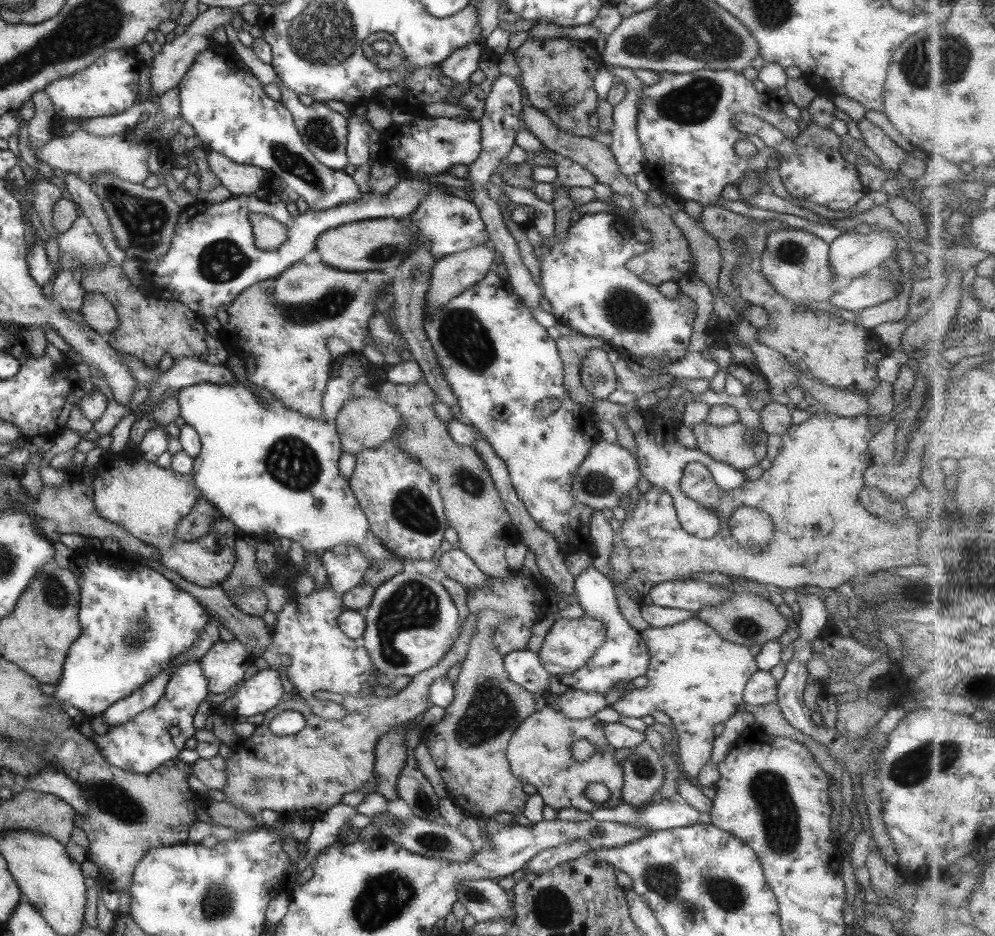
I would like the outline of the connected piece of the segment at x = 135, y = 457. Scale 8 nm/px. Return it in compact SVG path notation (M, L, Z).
M136 449L112 453L100 457L92 475L92 503L97 517L101 517L124 529L143 544L157 550L159 563L187 580L187 582L210 588L225 580L235 562L223 560L223 572L205 572L197 566L185 566L187 560L171 560L167 554L175 548L175 526L181 518L187 517L191 507L201 497L190 474L179 474L171 468L159 468L154 462L147 462Z

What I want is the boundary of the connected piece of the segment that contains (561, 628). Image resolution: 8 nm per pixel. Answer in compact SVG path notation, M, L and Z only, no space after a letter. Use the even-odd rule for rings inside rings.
M583 615L575 619L556 618L545 635L537 656L543 670L550 675L573 674L585 667L593 653L601 647L604 637L604 624L601 619Z

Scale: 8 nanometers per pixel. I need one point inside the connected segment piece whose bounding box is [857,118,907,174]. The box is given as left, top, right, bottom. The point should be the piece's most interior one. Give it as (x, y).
(890, 156)

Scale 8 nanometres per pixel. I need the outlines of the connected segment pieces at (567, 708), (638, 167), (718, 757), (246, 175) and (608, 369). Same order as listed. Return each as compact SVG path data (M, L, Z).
M569 689L558 695L558 700L551 702L550 706L563 716L580 719L593 716L597 710L603 710L609 705L605 701L605 693Z
M610 68L613 76L621 79L623 86L625 86L625 98L619 102L615 107L613 107L613 123L610 127L611 144L608 146L609 150L612 152L613 158L618 164L617 170L633 182L633 175L638 172L644 171L644 152L641 148L641 143L639 142L636 130L637 130L637 112L639 106L639 95L644 88L641 82L635 78L635 74L629 68Z
M737 710L736 713L732 714L723 724L722 732L714 737L710 750L711 755L709 759L711 759L714 764L719 764L719 762L723 760L728 746L741 732L754 725L754 716L747 711Z
M207 151L206 161L209 173L217 178L219 184L235 197L250 195L266 188L266 183L270 177L268 172L258 167L235 164L218 152Z
M591 348L580 362L580 381L583 388L595 399L605 402L607 395L615 390L617 377L611 363L607 361L606 351Z

